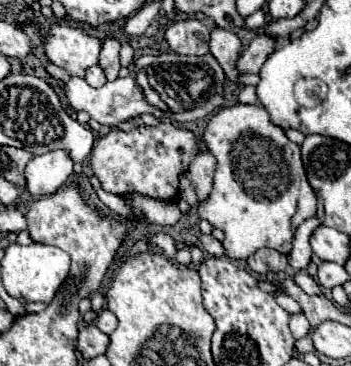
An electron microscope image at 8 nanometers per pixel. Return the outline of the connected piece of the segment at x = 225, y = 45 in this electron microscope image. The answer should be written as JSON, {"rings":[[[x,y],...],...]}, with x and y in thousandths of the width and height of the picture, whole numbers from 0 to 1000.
{"rings":[[[630,74],[601,79],[595,139],[618,161],[618,172],[635,183],[635,194],[641,194],[641,205],[647,205],[647,216],[658,227],[732,235],[738,205],[687,205],[681,210],[675,194],[670,194],[670,167],[675,167],[681,145],[687,145],[687,112],[664,85],[630,79]]]}

